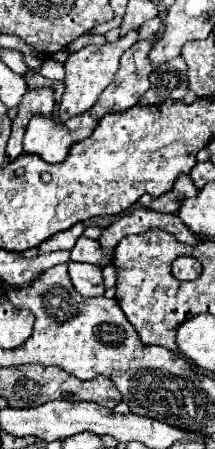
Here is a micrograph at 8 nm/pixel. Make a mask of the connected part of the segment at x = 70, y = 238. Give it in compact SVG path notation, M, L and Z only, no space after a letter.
M79 222L79 224L75 224L73 228L69 228L69 230L65 230L65 232L59 232L59 234L55 234L55 236L51 236L49 240L41 242L41 244L37 246L37 250L39 250L41 254L43 254L43 252L51 252L51 250L71 250L71 248L75 246L77 238L83 234L83 230L85 230L85 224Z

